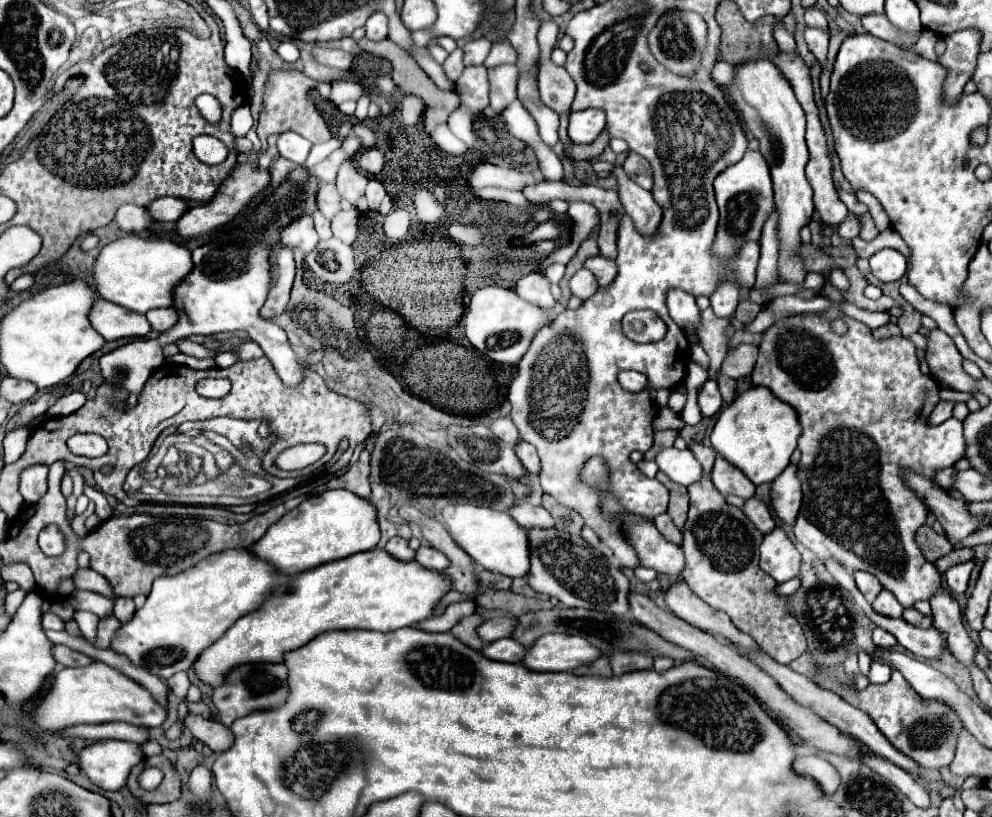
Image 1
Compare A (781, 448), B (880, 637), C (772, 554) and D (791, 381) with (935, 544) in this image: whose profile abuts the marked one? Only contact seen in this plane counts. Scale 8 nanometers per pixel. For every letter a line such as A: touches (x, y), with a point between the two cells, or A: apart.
A: apart
B: apart
C: apart
D: touches (918, 545)

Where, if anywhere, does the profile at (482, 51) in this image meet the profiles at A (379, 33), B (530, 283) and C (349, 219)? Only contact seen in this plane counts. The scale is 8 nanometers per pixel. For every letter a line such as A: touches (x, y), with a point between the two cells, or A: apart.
A: apart
B: apart
C: apart

